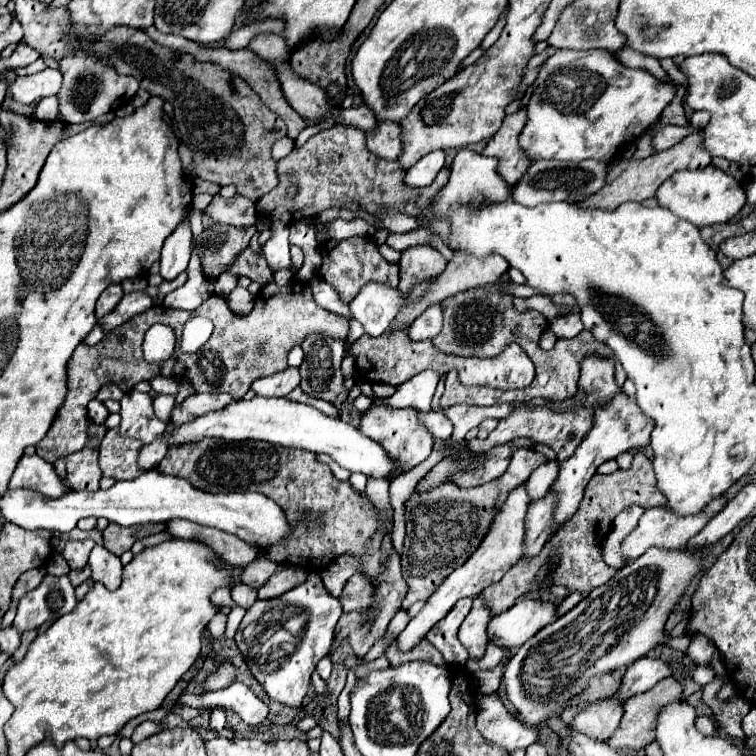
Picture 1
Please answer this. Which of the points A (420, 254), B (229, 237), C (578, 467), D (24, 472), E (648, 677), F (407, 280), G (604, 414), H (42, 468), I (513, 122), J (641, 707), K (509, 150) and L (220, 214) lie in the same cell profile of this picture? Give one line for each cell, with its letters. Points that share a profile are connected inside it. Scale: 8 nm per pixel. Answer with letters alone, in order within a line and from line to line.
A F
B
C G
D H
E
I K
J
L

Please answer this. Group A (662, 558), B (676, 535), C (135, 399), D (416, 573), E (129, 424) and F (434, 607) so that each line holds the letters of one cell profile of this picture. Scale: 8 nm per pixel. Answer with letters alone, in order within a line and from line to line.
A
B
C E
D
F

